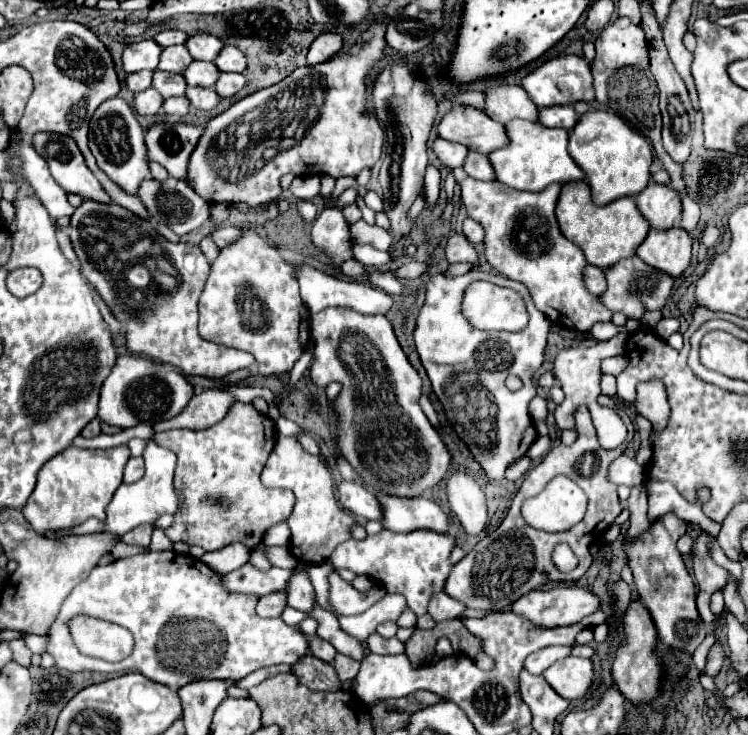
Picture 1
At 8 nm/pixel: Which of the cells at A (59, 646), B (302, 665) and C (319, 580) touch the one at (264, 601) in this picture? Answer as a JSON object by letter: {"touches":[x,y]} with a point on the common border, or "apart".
{"A":{"touches":[258,613]},"B":"apart","C":"apart"}

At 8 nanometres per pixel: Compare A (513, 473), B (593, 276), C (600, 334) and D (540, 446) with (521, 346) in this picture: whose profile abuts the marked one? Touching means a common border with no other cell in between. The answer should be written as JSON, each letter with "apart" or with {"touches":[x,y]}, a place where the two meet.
{"A":{"touches":[511,464]},"B":"apart","C":"apart","D":{"touches":[531,445]}}

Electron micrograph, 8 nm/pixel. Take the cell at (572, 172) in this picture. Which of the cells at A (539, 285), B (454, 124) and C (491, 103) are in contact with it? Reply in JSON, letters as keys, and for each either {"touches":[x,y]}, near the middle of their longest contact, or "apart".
{"A":{"touches":[526,190]},"B":{"touches":[506,136]},"C":{"touches":[519,118]}}

